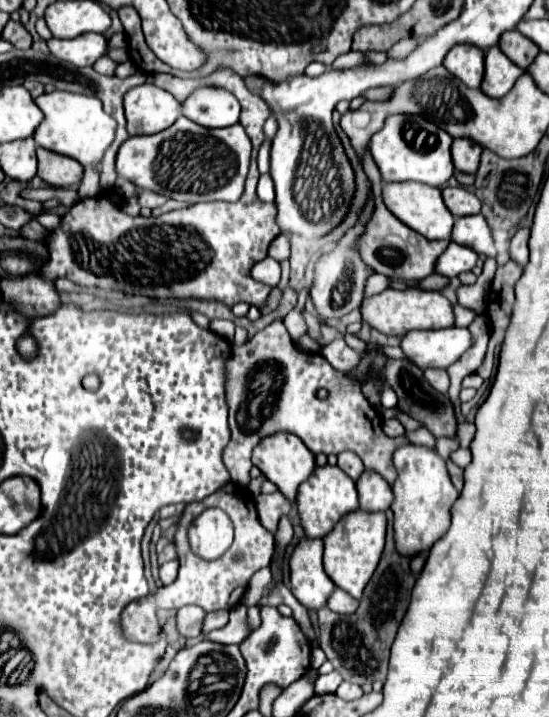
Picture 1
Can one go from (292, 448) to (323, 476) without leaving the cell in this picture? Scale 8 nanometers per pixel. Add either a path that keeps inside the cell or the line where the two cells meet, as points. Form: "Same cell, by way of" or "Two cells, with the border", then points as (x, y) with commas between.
Two cells, with the border (295, 509), (297, 506), (298, 489), (301, 488), (302, 483), (304, 483), (304, 481), (309, 480), (310, 475), (312, 475), (314, 469), (317, 466)

